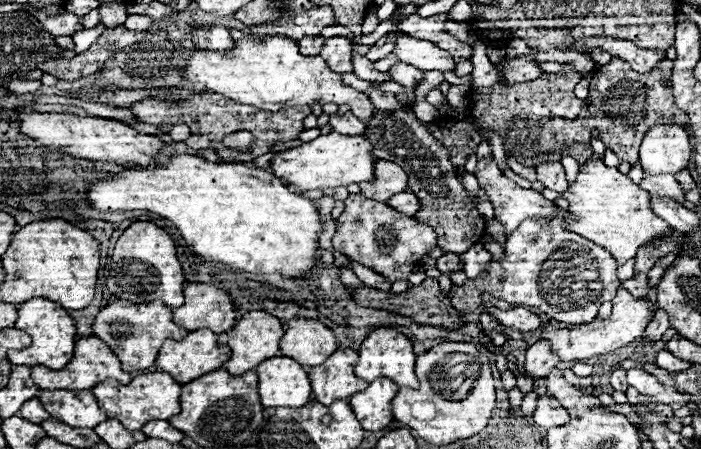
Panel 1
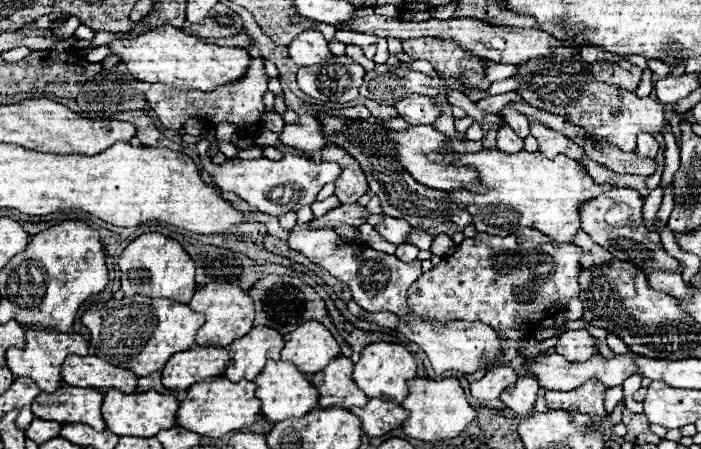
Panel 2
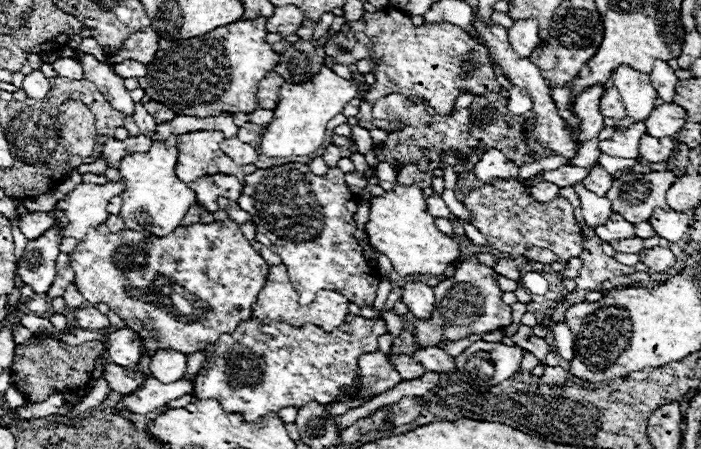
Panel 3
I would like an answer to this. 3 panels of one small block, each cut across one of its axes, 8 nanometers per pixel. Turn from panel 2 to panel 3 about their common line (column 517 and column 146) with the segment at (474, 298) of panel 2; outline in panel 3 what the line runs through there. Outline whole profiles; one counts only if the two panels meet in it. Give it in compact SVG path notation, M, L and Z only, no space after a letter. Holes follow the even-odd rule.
M232 220L178 226L178 230L164 238L134 230L110 232L106 224L102 224L92 228L90 234L78 242L70 254L70 266L84 300L92 304L108 304L110 310L126 322L126 326L136 330L144 340L146 358L152 358L158 350L166 348L192 354L202 350L206 344L214 344L222 334L230 334L240 322L252 318L250 306L256 302L256 296L268 278L268 264L248 244L240 226Z

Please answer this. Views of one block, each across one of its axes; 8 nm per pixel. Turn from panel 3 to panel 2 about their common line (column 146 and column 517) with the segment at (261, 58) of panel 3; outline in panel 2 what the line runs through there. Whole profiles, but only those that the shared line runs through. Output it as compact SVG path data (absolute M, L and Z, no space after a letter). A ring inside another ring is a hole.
M556 48L550 56L544 56L544 58L536 58L536 60L528 60L524 64L518 64L518 74L514 76L520 86L514 90L524 102L528 102L530 106L536 106L544 112L552 112L556 116L564 116L572 126L580 126L580 128L586 128L590 134L596 134L600 136L602 140L618 146L620 150L628 150L628 152L634 152L636 150L636 134L640 130L646 130L650 134L656 134L660 132L664 126L666 126L666 120L664 120L664 110L660 106L660 102L656 102L654 98L638 98L634 92L628 92L628 90L622 90L622 88L616 88L608 82L598 82L594 76L592 76L592 68L590 64L586 64L580 56L580 52L576 48Z

